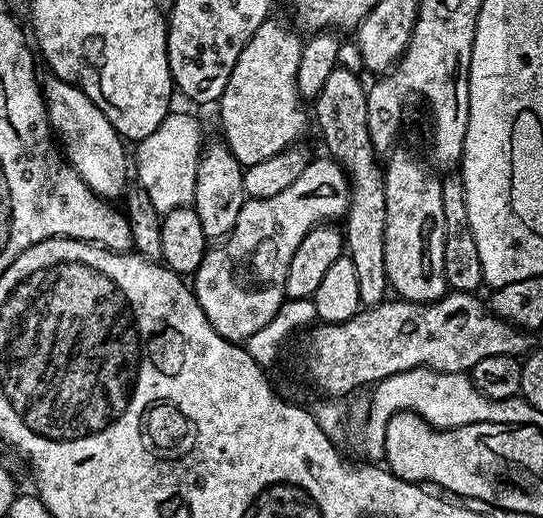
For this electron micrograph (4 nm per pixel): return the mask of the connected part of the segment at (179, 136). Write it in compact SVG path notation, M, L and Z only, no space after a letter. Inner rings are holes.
M169 112L166 119L154 131L135 146L134 177L138 180L139 188L150 195L150 203L161 214L175 209L191 206L194 199L194 183L198 175L198 163L202 152L200 141L200 125L188 113Z

